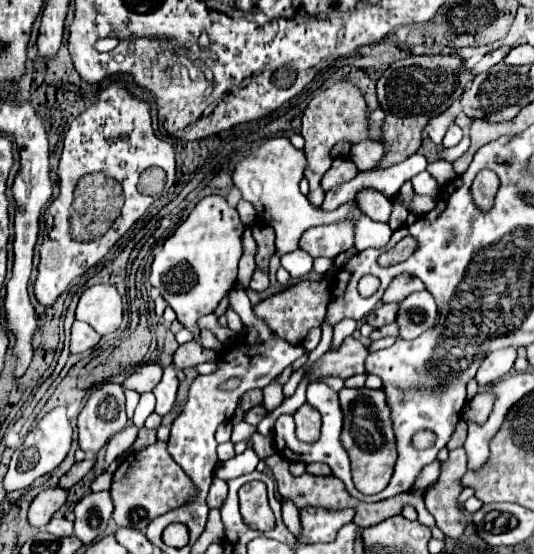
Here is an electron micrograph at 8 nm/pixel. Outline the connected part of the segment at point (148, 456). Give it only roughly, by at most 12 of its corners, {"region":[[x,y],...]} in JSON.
{"region":[[167,443],[129,453],[113,473],[117,527],[145,531],[189,501],[193,483]]}

